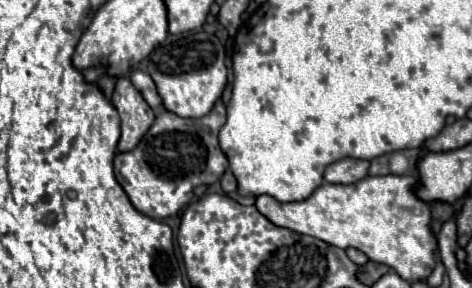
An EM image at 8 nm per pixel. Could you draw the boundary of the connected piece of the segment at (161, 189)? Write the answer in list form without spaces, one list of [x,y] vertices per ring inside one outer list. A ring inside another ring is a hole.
[[[222,101],[200,119],[184,119],[168,113],[166,109],[156,115],[154,125],[148,129],[148,141],[138,143],[136,149],[118,153],[114,157],[114,173],[120,187],[130,197],[132,205],[152,217],[166,219],[188,205],[192,199],[192,189],[198,185],[212,185],[228,169],[226,155],[218,145],[218,133],[226,121],[226,109]],[[212,129],[212,143],[210,143]],[[182,199],[182,203],[180,203]]]

